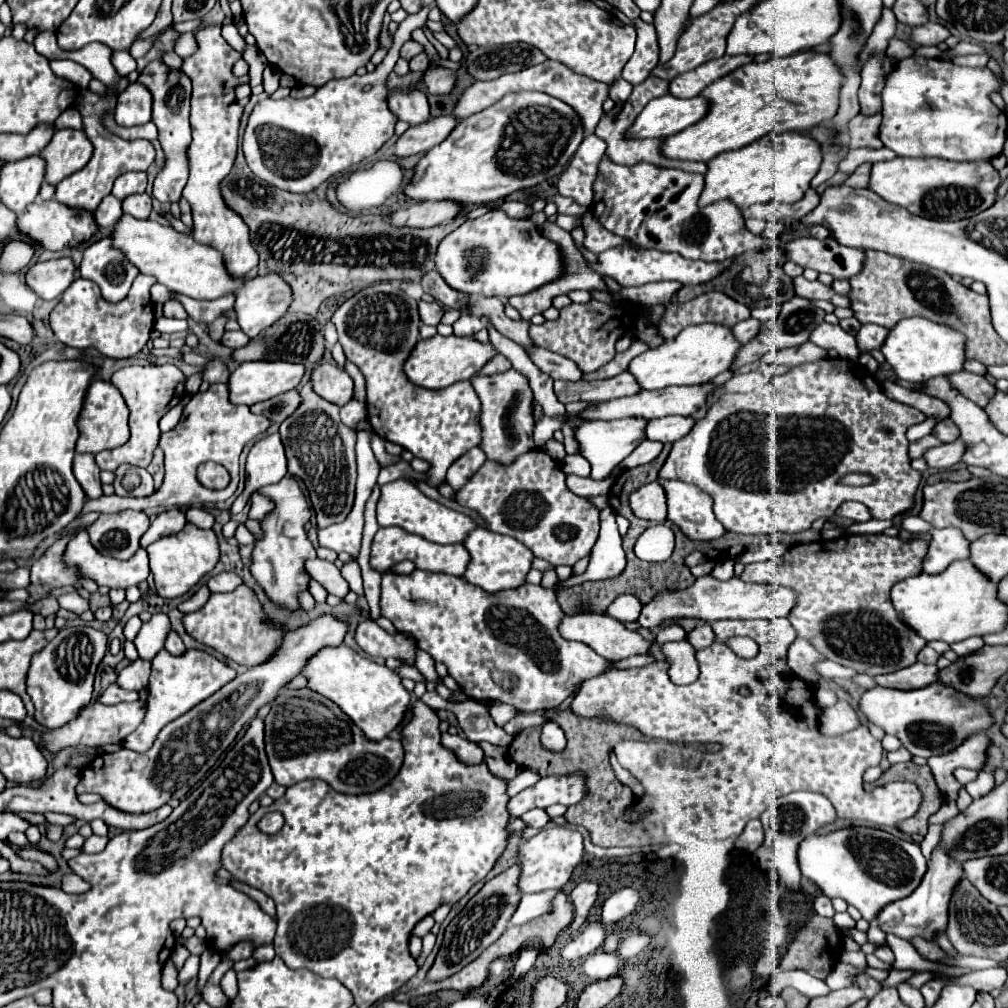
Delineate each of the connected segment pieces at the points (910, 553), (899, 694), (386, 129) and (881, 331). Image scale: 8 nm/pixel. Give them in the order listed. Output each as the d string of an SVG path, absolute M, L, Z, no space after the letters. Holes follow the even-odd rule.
M843 535L835 541L793 545L783 557L777 557L773 561L749 563L741 573L741 579L749 583L785 585L795 589L799 597L789 615L789 621L795 627L797 635L809 639L827 659L851 667L857 673L867 673L875 677L913 665L917 661L917 653L925 647L923 637L907 627L895 613L889 591L895 583L907 577L915 577L923 571L923 557L927 555L927 549L929 543L925 539L903 541L899 537L887 535Z
M941 681L915 691L895 691L889 687L869 689L863 693L859 709L871 723L883 727L885 733L899 737L903 747L907 747L913 755L925 759L933 755L947 755L973 733L985 731L993 725L993 715L987 705L959 691L951 691L949 685L943 685Z
M425 6L399 24L393 47L373 73L329 81L307 99L285 97L275 101L267 97L259 101L243 135L243 153L249 169L271 187L307 193L381 149L381 145L393 137L397 123L397 117L387 105L387 77L399 59L399 49L411 39L413 30L426 23L429 11L430 7ZM365 85L371 85L371 91L365 93Z
M863 325L859 329L859 333L855 335L859 353L869 353L873 349L881 349L887 335L889 335L889 331L885 327L879 327L879 325Z

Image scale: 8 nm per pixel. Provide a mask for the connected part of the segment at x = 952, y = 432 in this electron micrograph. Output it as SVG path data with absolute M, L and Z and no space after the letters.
M945 419L945 421L939 421L933 429L933 435L939 437L943 443L951 443L955 439L959 439L959 427L951 421L951 419Z

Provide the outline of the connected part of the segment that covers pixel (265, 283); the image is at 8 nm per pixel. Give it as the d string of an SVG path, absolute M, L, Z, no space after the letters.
M123 215L113 229L113 245L119 247L127 259L145 275L157 277L161 285L175 293L189 295L193 299L217 299L223 295L235 295L235 313L241 331L249 337L257 337L263 329L271 327L283 317L291 305L293 291L279 275L257 275L253 279L231 277L225 269L223 255L209 245L197 243L193 237L175 231L173 227L159 225L151 219L135 219Z

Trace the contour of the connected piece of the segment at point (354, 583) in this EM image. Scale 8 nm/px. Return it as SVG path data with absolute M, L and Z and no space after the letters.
M351 561L351 563L343 565L341 573L343 573L343 577L347 579L351 591L355 591L355 593L361 597L361 595L363 595L363 579L361 579L361 569L359 569L357 561Z

